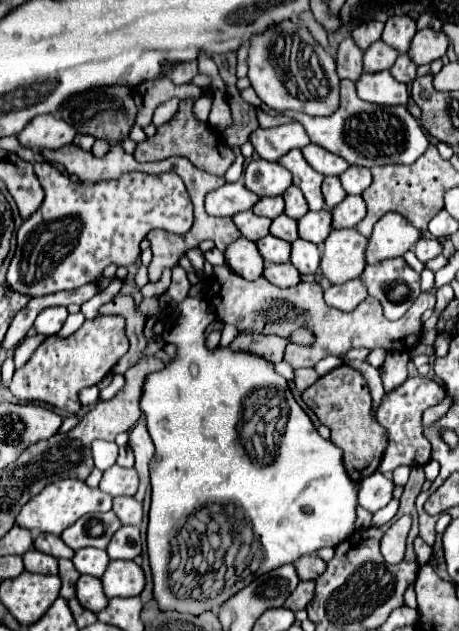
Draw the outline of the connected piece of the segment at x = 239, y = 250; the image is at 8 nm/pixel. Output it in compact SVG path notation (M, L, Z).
M238 238L234 244L230 244L224 256L226 264L246 280L260 278L264 272L264 258L260 256L256 244L246 238Z

